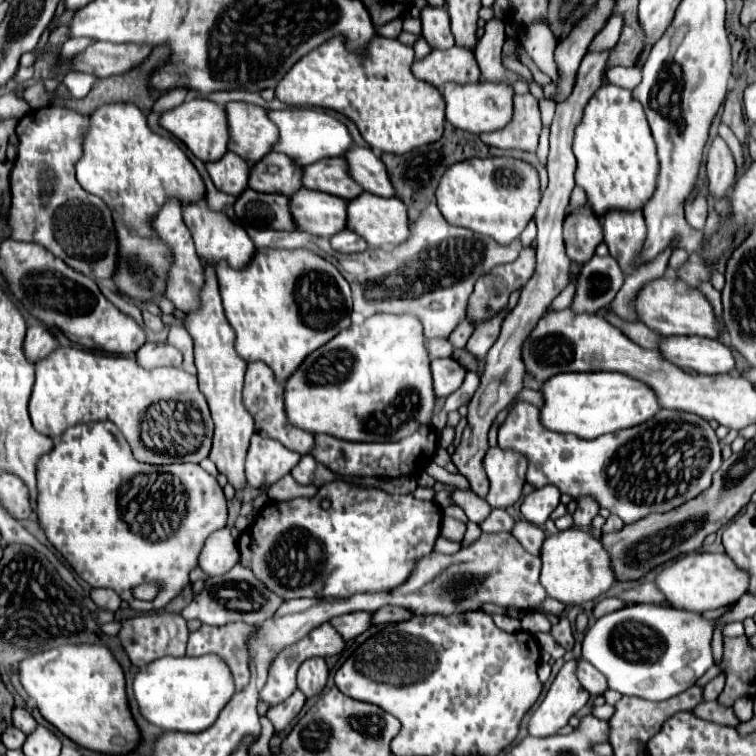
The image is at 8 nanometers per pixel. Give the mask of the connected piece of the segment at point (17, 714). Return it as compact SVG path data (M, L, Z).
M14 707L14 711L12 711L12 723L14 723L18 729L22 729L26 735L32 733L34 727L36 727L34 717L32 717L24 707Z

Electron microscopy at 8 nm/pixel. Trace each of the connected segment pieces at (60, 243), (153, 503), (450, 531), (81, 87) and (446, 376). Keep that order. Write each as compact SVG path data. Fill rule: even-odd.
M48 105L36 111L28 111L16 127L18 135L18 157L12 171L12 207L10 207L10 229L12 239L16 241L32 241L42 247L46 247L52 255L64 259L66 265L70 265L74 271L84 273L92 279L112 279L114 265L116 265L116 237L114 237L114 221L110 219L110 209L96 197L86 193L78 181L74 165L78 161L78 153L82 153L82 137L86 135L88 117L80 115L78 111L72 111L68 107ZM52 169L56 173L56 187L50 197L40 195L40 173Z
M82 423L82 425L70 427L64 433L64 437L60 437L60 441L54 445L54 449L50 453L46 453L44 457L40 457L40 461L38 461L38 503L36 503L36 513L38 513L40 525L42 525L48 541L62 553L62 557L70 563L70 567L90 587L114 589L120 595L120 599L126 601L136 611L158 611L166 603L170 603L176 595L180 595L182 589L190 583L190 579L188 579L190 571L194 567L198 567L198 557L200 557L200 551L202 551L206 539L214 531L222 529L226 525L226 519L228 519L226 497L222 493L222 487L200 465L196 465L196 463L180 463L180 465L148 465L148 463L140 463L140 461L134 459L134 455L130 451L130 445L122 437L122 433L110 423L108 425L106 423ZM148 581L160 581L162 583L160 595L154 601L138 601L138 599L134 599L132 597L132 587L136 587L140 583L148 583Z
M444 517L442 519L442 525L440 525L440 535L442 537L460 543L464 539L464 533L466 533L466 525L462 521L452 519L452 517Z
M70 73L70 75L64 77L62 83L66 85L66 89L70 91L72 97L84 99L84 97L88 95L88 91L92 89L94 81L96 81L96 79L90 77L90 75L86 75L86 73Z
M432 359L432 377L436 397L448 397L464 381L466 369L456 359Z

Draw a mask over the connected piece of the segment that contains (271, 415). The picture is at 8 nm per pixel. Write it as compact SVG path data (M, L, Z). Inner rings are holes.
M256 361L256 363L248 363L248 371L246 371L246 381L244 381L244 395L242 395L242 403L246 407L246 411L252 415L254 425L256 425L256 433L260 433L262 437L270 437L280 441L282 445L286 445L288 449L306 455L312 447L314 447L314 435L308 431L302 431L298 427L294 427L288 417L286 417L286 409L284 409L284 387L280 383L276 383L272 369L266 367L266 363Z

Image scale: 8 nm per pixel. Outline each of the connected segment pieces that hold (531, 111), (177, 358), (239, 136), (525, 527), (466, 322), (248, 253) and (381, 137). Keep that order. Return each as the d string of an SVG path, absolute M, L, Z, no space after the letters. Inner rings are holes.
M514 95L514 117L510 125L502 131L482 133L480 139L486 145L498 149L522 149L522 151L536 151L538 135L540 135L540 109L538 101L528 95Z
M146 341L136 351L136 361L144 369L154 369L154 367L180 367L182 365L182 355L178 353L178 349L174 349L168 343L152 343L152 341Z
M226 103L228 121L228 151L246 157L246 161L260 161L278 141L276 125L266 117L266 109L252 103Z
M520 521L520 523L514 525L512 535L520 541L520 545L522 545L528 553L540 557L542 541L546 539L546 535L544 535L544 531L542 531L540 527L536 527L536 525L528 523L528 521Z
M466 317L466 319L460 321L460 325L452 331L452 335L450 335L448 339L450 339L450 343L458 349L458 347L464 347L464 345L466 345L466 341L468 341L470 335L472 335L472 331L474 331L474 323Z
M204 203L184 205L182 213L184 213L184 223L186 223L186 227L192 233L192 239L194 239L194 245L196 245L196 253L198 253L198 257L204 263L216 265L218 261L226 261L234 269L242 269L242 267L246 267L250 263L250 259L256 253L254 243L250 241L246 231L240 225L236 225L234 221L230 221L224 213L214 213Z
M376 35L374 41L370 41L368 51L370 55L360 59L354 53L348 53L342 37L330 39L326 41L326 45L320 45L318 49L302 57L302 61L298 61L284 75L284 79L276 87L276 97L286 105L324 107L346 115L350 121L356 123L362 139L370 145L370 149L378 149L382 153L404 155L416 147L438 141L438 137L442 137L444 131L444 99L434 85L418 81L412 75L414 49L402 45L398 39L386 39Z

